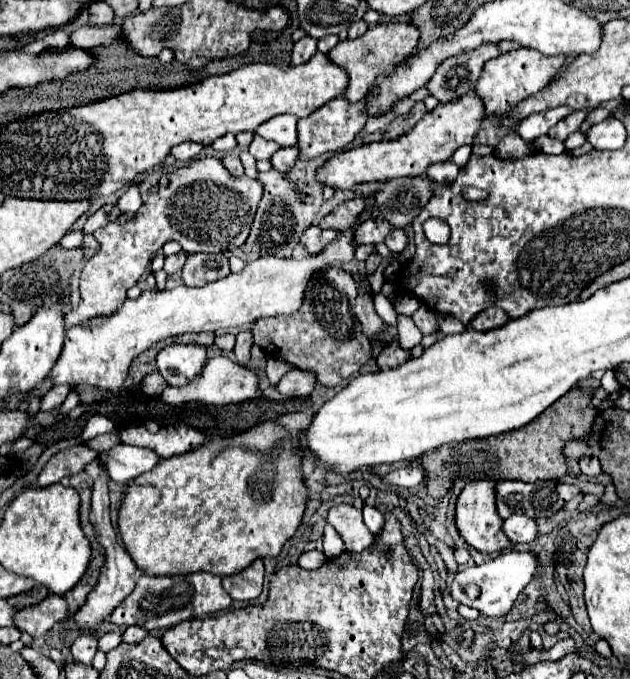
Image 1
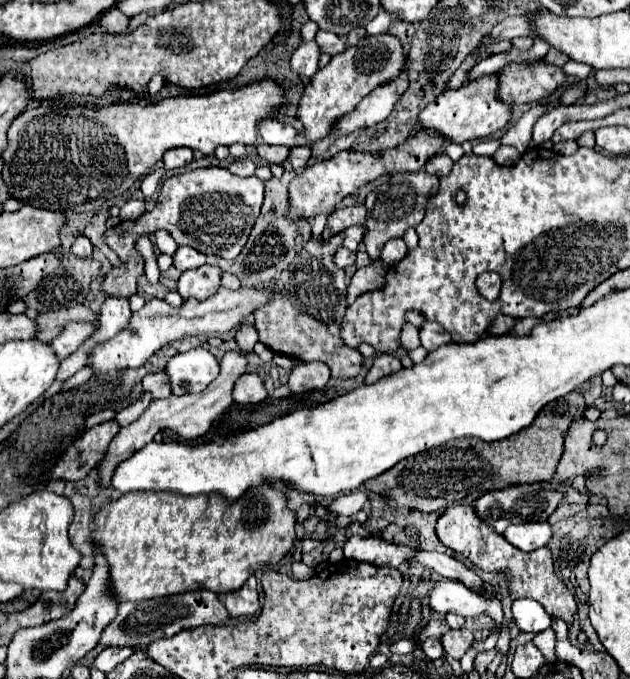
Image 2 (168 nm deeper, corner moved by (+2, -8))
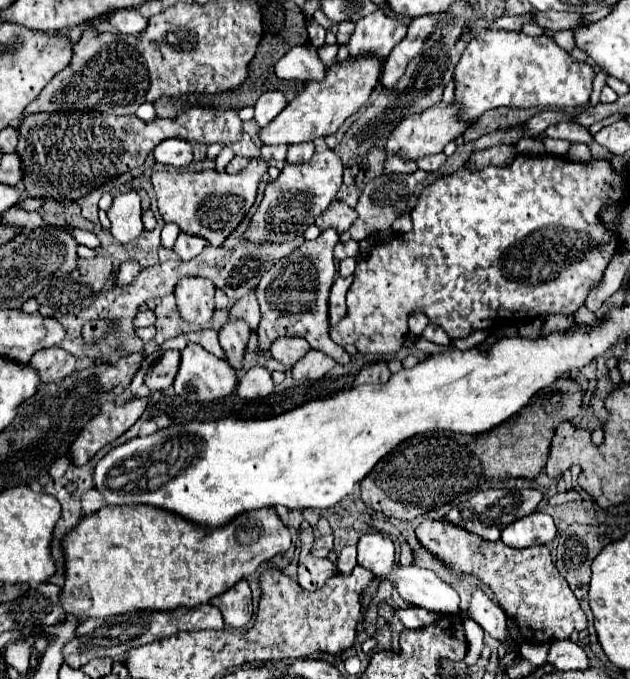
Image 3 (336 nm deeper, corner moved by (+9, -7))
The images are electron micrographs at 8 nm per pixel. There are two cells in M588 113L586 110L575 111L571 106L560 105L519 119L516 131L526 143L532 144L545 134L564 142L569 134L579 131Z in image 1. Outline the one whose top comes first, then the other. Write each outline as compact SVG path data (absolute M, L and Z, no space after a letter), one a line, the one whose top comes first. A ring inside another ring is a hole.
M568 105L548 108L543 112L534 112L516 122L517 134L526 143L532 144L540 136L548 135L548 131L556 126L556 123L572 114L572 112L575 112L575 110Z
M586 110L572 112L572 114L569 114L566 118L556 123L556 126L548 131L548 136L564 142L569 134L579 131L580 125L584 122L584 118L586 118L588 113L589 111Z

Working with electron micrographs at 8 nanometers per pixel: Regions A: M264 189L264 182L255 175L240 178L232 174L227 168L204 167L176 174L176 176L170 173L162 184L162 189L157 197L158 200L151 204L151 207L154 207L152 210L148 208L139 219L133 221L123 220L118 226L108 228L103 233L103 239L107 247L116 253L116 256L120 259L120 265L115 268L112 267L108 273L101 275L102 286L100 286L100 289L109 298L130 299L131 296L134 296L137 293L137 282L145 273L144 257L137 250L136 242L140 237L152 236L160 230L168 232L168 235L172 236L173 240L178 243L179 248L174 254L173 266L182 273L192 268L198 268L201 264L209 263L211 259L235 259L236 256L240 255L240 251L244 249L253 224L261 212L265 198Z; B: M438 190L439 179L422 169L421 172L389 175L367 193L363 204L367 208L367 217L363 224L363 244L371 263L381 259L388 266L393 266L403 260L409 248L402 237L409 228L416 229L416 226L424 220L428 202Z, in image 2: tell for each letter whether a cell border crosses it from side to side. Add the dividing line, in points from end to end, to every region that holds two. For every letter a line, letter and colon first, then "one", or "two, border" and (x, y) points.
A: two, border (179, 246), (187, 245), (193, 247), (210, 259)
B: two, border (401, 237), (392, 237), (383, 244), (380, 253), (381, 258)

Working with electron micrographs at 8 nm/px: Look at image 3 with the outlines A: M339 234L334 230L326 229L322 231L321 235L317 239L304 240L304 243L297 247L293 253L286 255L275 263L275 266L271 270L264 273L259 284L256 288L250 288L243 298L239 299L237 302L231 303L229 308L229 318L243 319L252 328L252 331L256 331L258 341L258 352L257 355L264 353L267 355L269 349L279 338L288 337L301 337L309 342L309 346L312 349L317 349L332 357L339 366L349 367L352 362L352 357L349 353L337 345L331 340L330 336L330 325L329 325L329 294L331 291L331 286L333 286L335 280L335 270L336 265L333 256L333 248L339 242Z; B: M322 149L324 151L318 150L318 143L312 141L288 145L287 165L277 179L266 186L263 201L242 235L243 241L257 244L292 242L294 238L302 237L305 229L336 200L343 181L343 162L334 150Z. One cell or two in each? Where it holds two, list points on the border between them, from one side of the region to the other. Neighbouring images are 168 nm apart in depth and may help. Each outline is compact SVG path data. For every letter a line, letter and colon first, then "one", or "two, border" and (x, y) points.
A: two, border (256, 288), (255, 294), (260, 316), (256, 330)
B: two, border (318, 150), (305, 162), (287, 162)

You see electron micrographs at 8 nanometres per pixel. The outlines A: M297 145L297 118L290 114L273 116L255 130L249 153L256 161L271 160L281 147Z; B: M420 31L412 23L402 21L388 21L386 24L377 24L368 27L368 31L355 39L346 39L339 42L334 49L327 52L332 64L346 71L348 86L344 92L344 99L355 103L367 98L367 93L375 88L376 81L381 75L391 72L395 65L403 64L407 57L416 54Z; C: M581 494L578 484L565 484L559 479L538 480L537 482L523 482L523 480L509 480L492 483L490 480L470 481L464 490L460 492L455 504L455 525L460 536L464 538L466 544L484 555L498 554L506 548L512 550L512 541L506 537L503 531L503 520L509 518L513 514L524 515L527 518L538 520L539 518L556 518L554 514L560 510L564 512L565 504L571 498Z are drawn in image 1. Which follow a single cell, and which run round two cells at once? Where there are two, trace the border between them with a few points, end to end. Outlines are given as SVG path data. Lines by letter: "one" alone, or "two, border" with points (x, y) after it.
A: two, border (254, 133), (273, 140), (281, 146)
B: one
C: two, border (496, 483), (494, 486), (495, 507), (497, 513), (503, 519)

